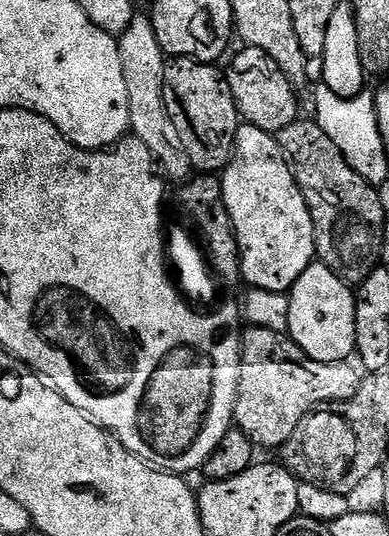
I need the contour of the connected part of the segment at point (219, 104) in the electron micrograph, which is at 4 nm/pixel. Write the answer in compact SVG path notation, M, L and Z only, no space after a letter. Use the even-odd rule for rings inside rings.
M170 57L164 67L164 107L168 111L168 119L172 127L176 127L176 135L180 135L180 143L190 160L191 170L202 175L218 175L230 164L234 156L234 140L238 134L240 118L238 108L232 99L232 91L228 87L223 70L210 63L194 61L191 57Z

